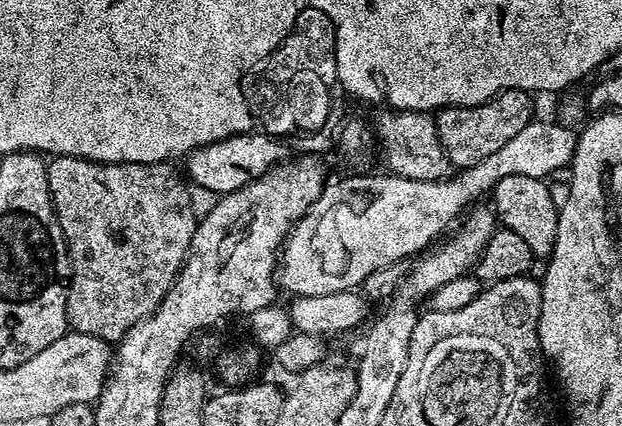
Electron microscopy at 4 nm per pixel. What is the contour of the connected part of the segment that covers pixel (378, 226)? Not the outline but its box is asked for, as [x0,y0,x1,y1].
[276,120,578,298]

